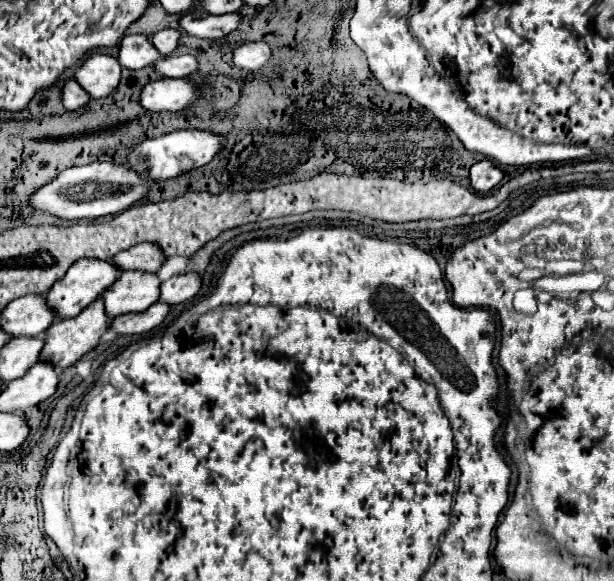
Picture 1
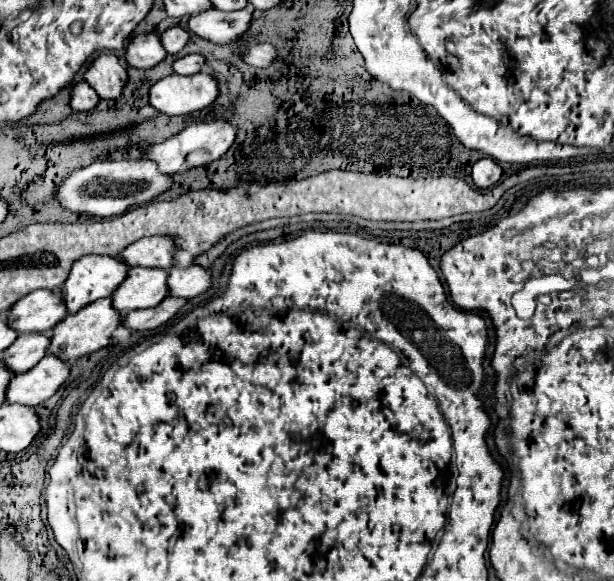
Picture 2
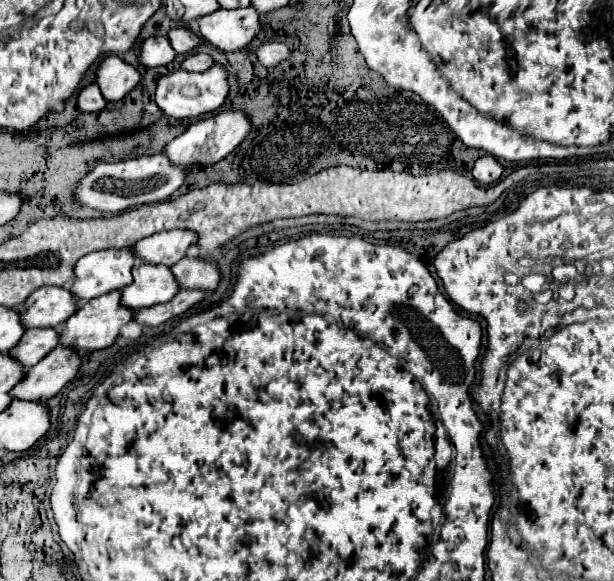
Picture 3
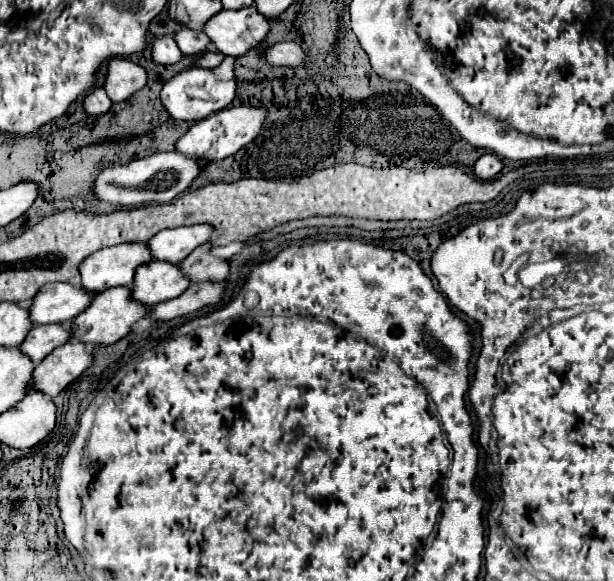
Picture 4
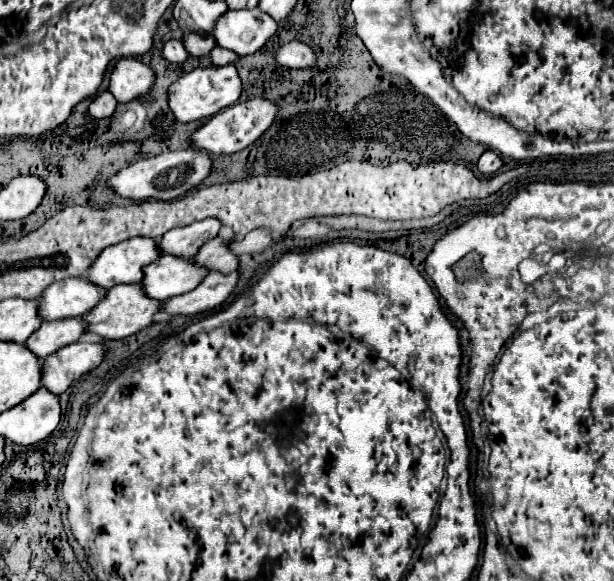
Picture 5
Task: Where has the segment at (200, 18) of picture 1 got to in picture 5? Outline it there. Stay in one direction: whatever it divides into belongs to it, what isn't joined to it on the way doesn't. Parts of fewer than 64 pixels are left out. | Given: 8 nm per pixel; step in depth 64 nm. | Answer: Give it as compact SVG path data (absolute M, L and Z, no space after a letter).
M260 8L228 10L214 28L218 46L240 56L258 52L278 30L278 24Z

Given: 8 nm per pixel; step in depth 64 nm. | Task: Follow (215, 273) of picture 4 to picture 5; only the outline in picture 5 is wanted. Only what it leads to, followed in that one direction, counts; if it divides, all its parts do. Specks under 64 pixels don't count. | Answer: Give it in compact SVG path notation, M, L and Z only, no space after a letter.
M214 238L206 242L200 252L194 256L196 264L206 266L208 270L218 270L218 272L232 272L238 268L240 258L230 250L230 240L228 238Z

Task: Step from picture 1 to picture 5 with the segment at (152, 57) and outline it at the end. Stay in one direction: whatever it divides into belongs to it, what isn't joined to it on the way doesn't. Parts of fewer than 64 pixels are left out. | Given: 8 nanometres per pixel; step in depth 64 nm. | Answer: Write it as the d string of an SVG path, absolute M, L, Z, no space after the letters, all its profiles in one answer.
M168 40L164 44L164 50L162 50L162 56L168 60L168 62L174 62L174 64L180 64L184 60L188 60L188 50L184 48L184 44L180 44L180 40Z

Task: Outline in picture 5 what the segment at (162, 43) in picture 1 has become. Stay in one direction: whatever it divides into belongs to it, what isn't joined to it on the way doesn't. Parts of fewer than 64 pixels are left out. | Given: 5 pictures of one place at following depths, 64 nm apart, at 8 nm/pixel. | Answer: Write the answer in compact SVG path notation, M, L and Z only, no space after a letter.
M188 34L184 36L184 46L190 52L190 56L202 58L202 56L210 56L212 48L216 46L216 40L212 34Z

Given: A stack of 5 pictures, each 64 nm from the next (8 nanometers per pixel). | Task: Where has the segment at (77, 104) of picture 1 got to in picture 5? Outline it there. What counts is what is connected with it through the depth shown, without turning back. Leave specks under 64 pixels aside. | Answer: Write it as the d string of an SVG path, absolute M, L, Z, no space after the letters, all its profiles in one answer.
M100 92L92 104L90 104L90 116L100 120L100 118L110 118L116 112L116 98L110 92Z

